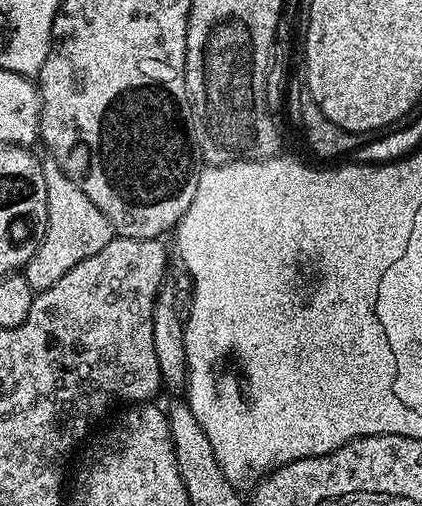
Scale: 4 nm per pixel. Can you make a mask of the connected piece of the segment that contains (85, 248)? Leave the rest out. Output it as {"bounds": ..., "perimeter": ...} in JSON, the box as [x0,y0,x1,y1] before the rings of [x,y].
{"bounds":[24,157,115,292],"perimeter":[[[46,157],[42,159],[44,173],[44,193],[46,194],[46,208],[48,221],[44,233],[37,240],[32,257],[27,261],[24,274],[28,285],[34,292],[52,289],[72,265],[80,265],[92,253],[100,253],[110,239],[115,238],[114,226],[88,201],[88,197],[64,173],[64,169],[56,160]]]}

